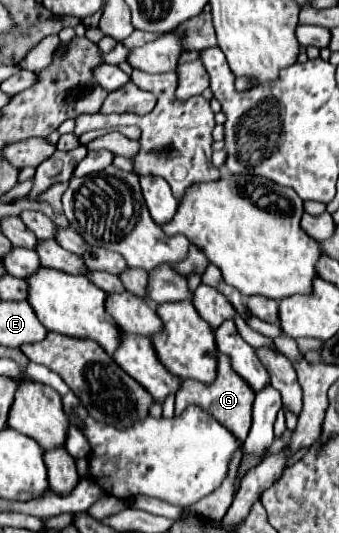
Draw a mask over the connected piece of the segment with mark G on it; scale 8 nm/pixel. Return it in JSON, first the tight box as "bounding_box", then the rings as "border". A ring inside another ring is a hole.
{"bounding_box":[176,353,254,443],"border":[[[218,353],[218,377],[212,385],[200,385],[198,381],[184,381],[180,391],[176,393],[176,415],[180,415],[188,405],[198,405],[208,415],[212,415],[216,421],[220,421],[234,437],[238,437],[240,443],[244,443],[250,425],[252,425],[252,401],[254,393],[248,389],[246,381],[240,381],[236,373],[232,373],[232,365],[224,353]]]}

